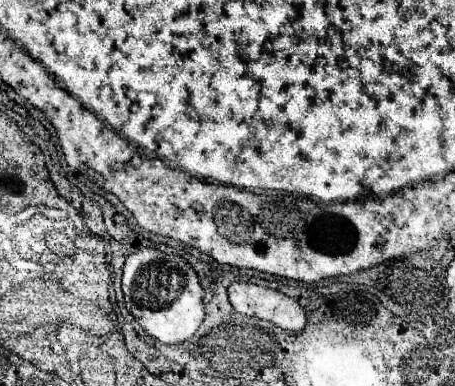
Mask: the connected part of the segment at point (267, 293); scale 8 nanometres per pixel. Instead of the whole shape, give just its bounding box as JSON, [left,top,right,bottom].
[228,282,306,332]

